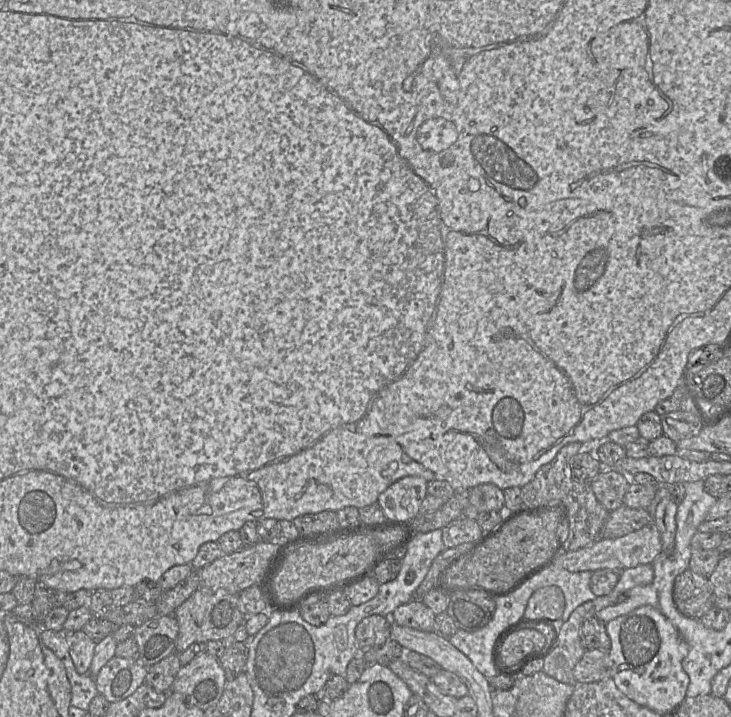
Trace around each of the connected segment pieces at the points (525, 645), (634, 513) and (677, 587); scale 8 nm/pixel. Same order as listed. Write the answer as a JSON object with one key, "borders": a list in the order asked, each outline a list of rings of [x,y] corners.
{"borders":[[[[535,629],[512,633],[504,642],[500,662],[505,667],[518,665],[525,657],[539,652],[546,644],[545,636]]],[[[622,505],[611,511],[602,528],[603,539],[615,539],[637,531],[653,522],[647,509],[633,509]]],[[[686,569],[674,582],[673,602],[684,616],[700,619],[714,606],[714,593],[709,577]]]]}

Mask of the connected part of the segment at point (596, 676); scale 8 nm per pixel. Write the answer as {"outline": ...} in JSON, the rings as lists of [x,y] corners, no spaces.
{"outline":[[[585,650],[574,667],[576,683],[591,683],[612,678],[612,661],[606,650]]]}

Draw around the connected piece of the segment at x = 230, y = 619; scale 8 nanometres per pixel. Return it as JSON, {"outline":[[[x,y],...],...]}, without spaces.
{"outline":[[[198,588],[174,612],[179,633],[174,653],[181,653],[197,642],[230,639],[246,617],[239,607],[239,593],[230,593],[224,589],[208,590]]]}

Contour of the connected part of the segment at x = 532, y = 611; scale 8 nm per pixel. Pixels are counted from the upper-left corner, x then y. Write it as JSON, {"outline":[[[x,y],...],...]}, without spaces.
{"outline":[[[544,586],[530,597],[524,618],[559,622],[565,609],[565,598],[557,586]]]}

